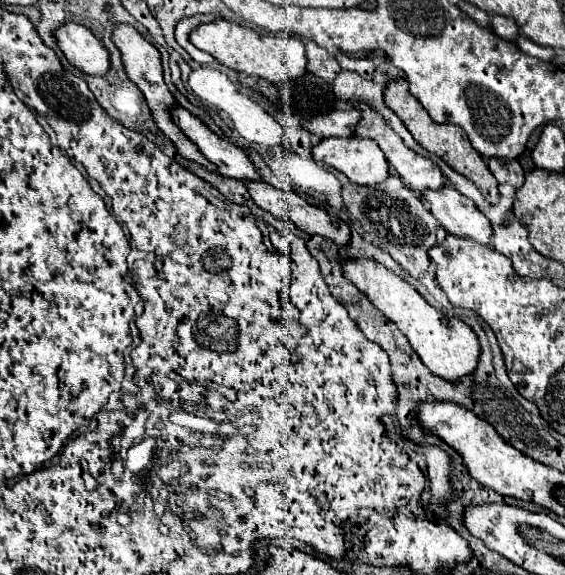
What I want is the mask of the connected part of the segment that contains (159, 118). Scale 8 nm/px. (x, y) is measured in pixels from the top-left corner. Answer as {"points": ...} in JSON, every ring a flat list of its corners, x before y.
{"points":[[123,22,113,24,111,40,113,40,113,44,119,48,119,52,121,52,121,58,123,58,121,62,123,62,123,66,125,66,127,76,139,86,139,90,141,90,143,96,147,98,147,104,149,104,149,108,151,108,151,112,153,112,153,118,155,118,157,126,171,138,171,142,177,146,177,152,181,152,181,156,185,156,185,158,189,158,189,160,193,160,193,162,199,162,199,164,205,166,209,172,211,172,211,170,217,172,217,168,213,168,213,164,211,164,209,160,201,158,201,152,197,150,197,146,193,146,193,142,189,142,189,138,185,138,185,134,181,134,181,130,177,130,175,122,171,122,169,108,171,108,173,104,177,104,177,102,175,102,175,98,171,96,167,84,163,82,163,70,161,70,161,54,159,54,159,50,157,50,151,42,147,42,133,26,123,24]]}

